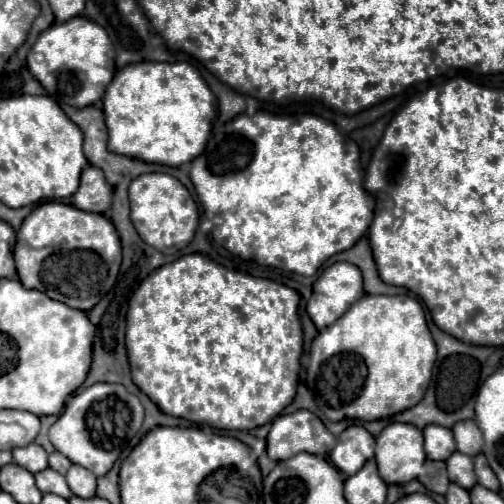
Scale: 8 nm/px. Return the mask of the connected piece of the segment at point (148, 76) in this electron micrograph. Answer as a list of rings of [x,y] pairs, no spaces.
[[[137,62],[115,72],[103,96],[103,112],[109,128],[111,152],[153,164],[181,166],[203,152],[211,132],[211,122],[217,114],[217,98],[199,70],[189,62]]]

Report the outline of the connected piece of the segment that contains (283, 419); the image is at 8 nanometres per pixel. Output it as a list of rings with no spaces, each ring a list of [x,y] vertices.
[[[309,410],[277,416],[267,436],[267,454],[271,460],[287,460],[299,452],[327,456],[335,448],[335,436]]]

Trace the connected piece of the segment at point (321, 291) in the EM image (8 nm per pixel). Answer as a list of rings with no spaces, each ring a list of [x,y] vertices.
[[[335,262],[321,272],[313,284],[313,296],[307,304],[317,330],[333,324],[347,308],[363,296],[361,270],[349,262]]]

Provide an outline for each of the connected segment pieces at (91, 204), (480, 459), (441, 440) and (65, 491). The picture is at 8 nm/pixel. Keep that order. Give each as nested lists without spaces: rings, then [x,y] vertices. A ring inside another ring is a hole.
[[[85,166],[81,172],[81,186],[73,194],[73,206],[85,212],[105,212],[111,206],[113,188],[107,184],[103,170],[95,166]]]
[[[477,454],[475,458],[475,474],[477,474],[477,482],[481,484],[481,486],[485,486],[485,488],[489,488],[489,490],[499,490],[499,480],[497,480],[497,476],[491,472],[491,468],[489,468],[489,464],[487,464],[487,460],[485,460],[485,456],[483,454]]]
[[[429,424],[423,430],[423,436],[425,436],[425,452],[427,458],[431,460],[447,460],[447,456],[451,456],[451,452],[457,450],[451,428]]]
[[[45,468],[43,472],[37,472],[35,474],[35,482],[37,482],[37,488],[47,494],[57,494],[57,496],[63,496],[63,498],[69,498],[71,496],[71,490],[67,486],[67,480],[63,474],[55,472],[53,468]]]

